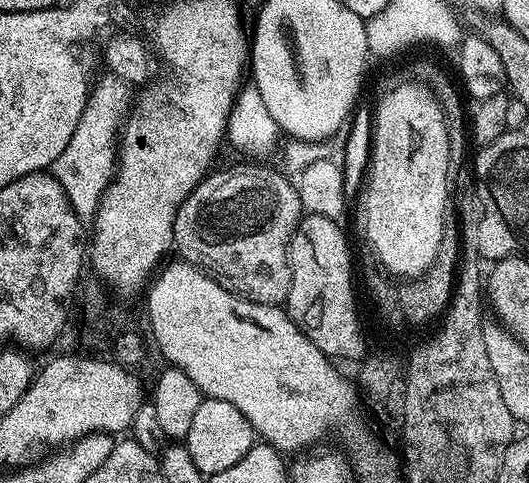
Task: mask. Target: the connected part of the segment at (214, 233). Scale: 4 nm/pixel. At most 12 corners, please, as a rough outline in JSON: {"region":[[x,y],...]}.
{"region":[[270,165],[207,174],[175,252],[250,303],[285,304],[298,188]]}

